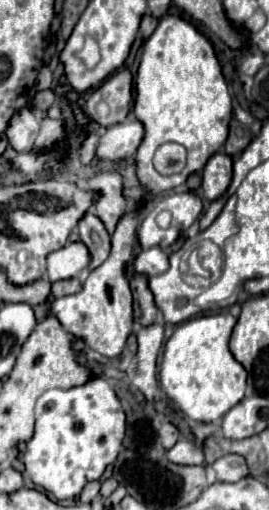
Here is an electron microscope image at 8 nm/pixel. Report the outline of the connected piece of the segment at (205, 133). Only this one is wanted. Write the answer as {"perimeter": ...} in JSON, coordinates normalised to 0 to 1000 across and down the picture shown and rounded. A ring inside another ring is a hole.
{"perimeter":[[[665,31],[599,35],[584,59],[539,82],[509,157],[502,157],[502,173],[509,173],[509,188],[502,188],[494,224],[539,247],[539,271],[532,271],[532,278],[509,294],[509,306],[502,306],[509,349],[554,380],[584,384],[606,373],[636,373],[651,365],[673,365],[703,341],[747,337],[762,318],[836,282],[844,259],[851,259],[851,239],[859,239],[859,184],[851,184],[844,161],[829,153],[829,141],[822,141],[822,129],[814,129],[814,118],[799,110],[784,82],[710,43],[695,43]],[[621,278],[658,278],[658,282],[680,282],[695,290],[695,322],[688,322],[680,337],[643,341],[636,349],[599,345],[569,325],[576,294]]]}

